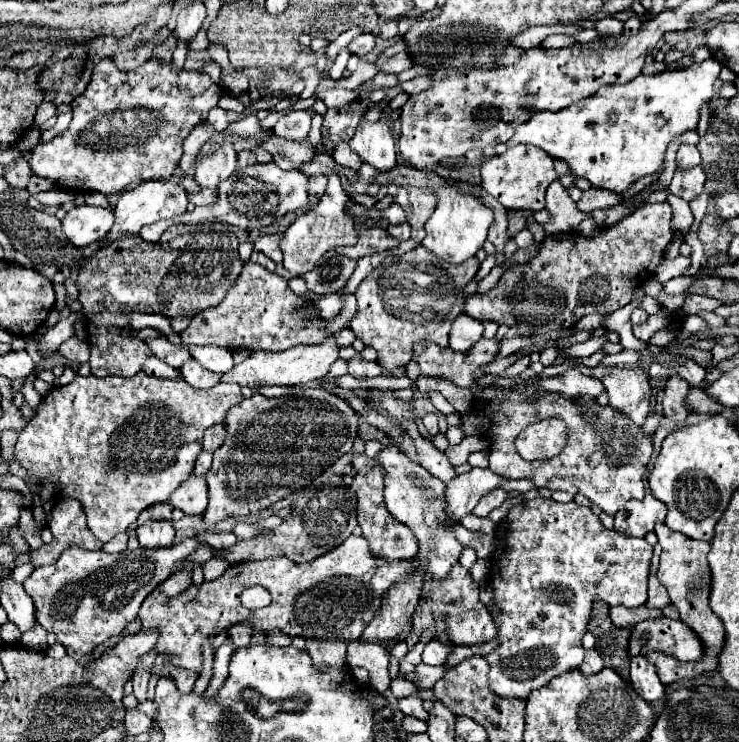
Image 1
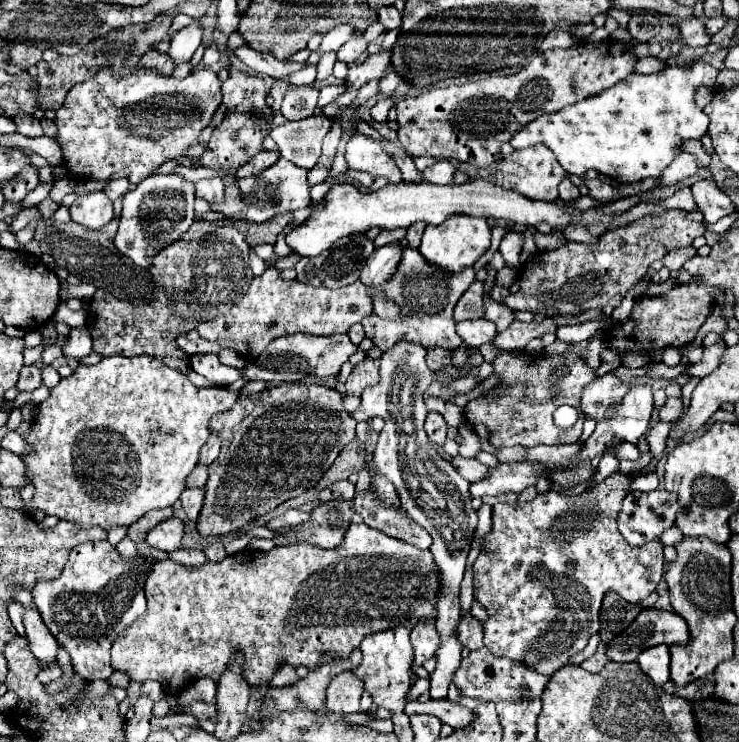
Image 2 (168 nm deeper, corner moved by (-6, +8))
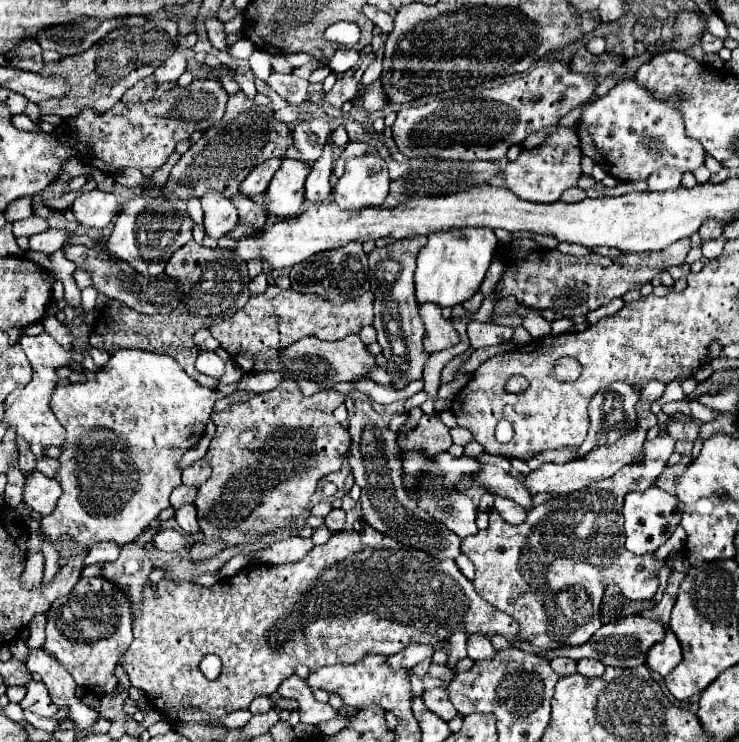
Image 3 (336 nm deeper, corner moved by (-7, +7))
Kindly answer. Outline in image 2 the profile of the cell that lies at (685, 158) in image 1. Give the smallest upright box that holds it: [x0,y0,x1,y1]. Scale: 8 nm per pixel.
[661,151,699,185]

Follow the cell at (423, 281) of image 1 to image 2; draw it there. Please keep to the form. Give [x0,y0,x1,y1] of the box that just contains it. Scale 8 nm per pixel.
[361,247,475,351]

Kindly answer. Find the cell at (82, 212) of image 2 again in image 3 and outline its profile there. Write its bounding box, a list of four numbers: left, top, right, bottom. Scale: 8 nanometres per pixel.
[72,190,120,230]

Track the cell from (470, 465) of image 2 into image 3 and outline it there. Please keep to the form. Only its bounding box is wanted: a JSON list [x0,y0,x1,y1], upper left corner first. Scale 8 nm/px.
[474,464,534,512]

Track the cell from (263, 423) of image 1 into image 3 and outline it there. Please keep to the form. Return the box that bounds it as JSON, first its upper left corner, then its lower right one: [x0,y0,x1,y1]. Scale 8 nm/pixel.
[190,378,350,562]

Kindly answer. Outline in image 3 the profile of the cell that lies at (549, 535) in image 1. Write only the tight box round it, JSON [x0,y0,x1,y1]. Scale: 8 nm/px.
[460,436,674,650]

